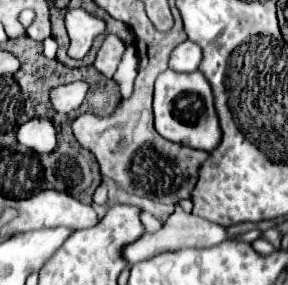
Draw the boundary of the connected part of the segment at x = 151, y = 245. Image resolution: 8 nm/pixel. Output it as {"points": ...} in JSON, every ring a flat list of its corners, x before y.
{"points":[[175,207,175,213,171,217,165,219,165,223,161,225,159,231,155,233,143,233,137,241,129,243,123,247,121,251,121,257,127,261,129,267,133,267,135,263,139,261,145,261,145,259,151,259,153,255,159,255,159,253,167,253,167,251,177,251,177,249,183,249,183,247,215,247,223,241,243,241,243,243,253,243,255,239,262,237,260,230,251,230,241,235,235,235,231,237,227,233,227,227,219,225,219,223,213,223,209,219,203,219,203,217,197,217,197,215,191,215,191,213,185,213,185,211,177,211]]}

